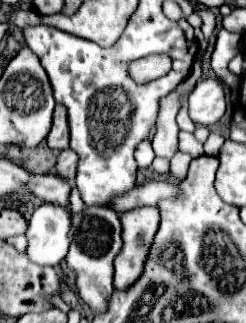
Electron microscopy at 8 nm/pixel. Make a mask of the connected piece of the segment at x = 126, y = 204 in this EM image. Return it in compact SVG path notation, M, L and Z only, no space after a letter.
M148 181L144 185L138 185L132 189L132 193L124 193L124 197L116 197L116 205L110 205L116 213L144 207L144 205L156 205L160 199L171 199L176 195L178 185L168 181Z

